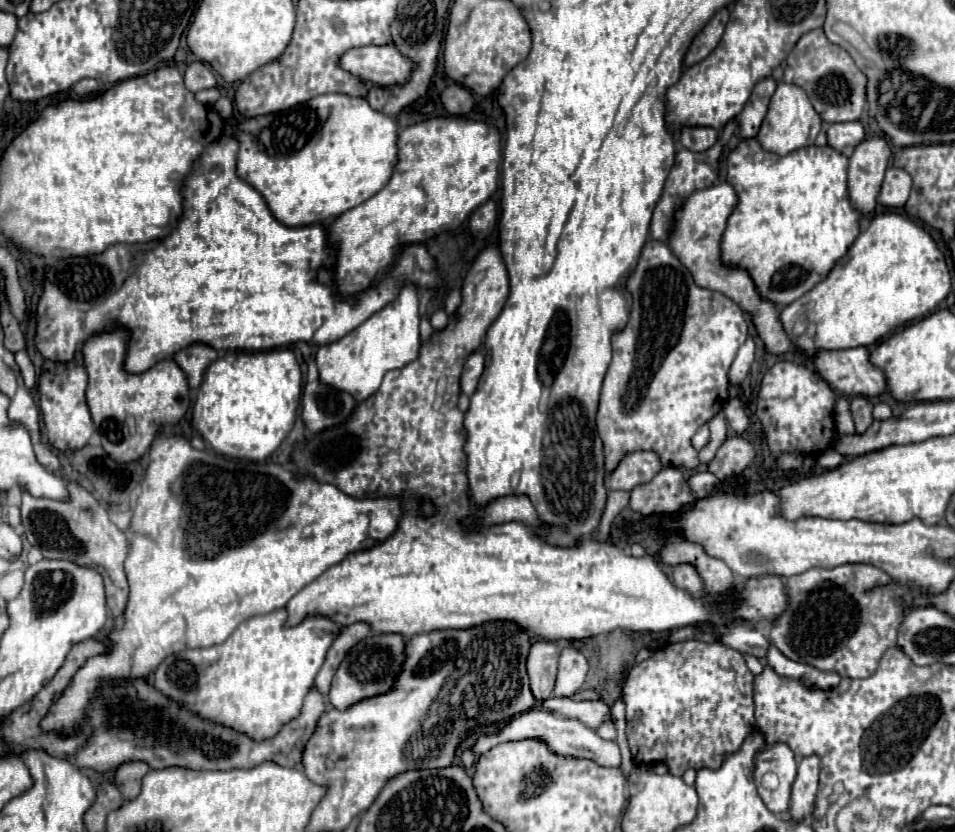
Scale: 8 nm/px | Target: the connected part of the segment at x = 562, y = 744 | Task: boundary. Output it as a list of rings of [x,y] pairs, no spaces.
[[[532,709],[528,713],[516,715],[514,719],[510,719],[510,723],[502,729],[502,733],[498,735],[484,735],[476,741],[476,745],[472,747],[474,753],[486,753],[488,749],[492,749],[498,743],[504,741],[518,741],[518,739],[544,739],[552,751],[560,753],[560,755],[574,755],[574,757],[586,757],[596,761],[598,765],[604,767],[618,767],[620,765],[620,749],[614,741],[604,741],[600,739],[592,729],[584,727],[580,721],[576,719],[558,719],[542,709]]]

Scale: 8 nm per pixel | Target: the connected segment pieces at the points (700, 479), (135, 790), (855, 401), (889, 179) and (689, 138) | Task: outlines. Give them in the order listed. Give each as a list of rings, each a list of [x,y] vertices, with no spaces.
[[[700,471],[700,473],[692,475],[692,477],[688,479],[688,483],[690,483],[692,491],[694,491],[698,497],[710,497],[710,495],[714,493],[714,487],[716,487],[718,479],[716,479],[712,473],[708,473],[708,471]]]
[[[130,761],[130,763],[124,763],[124,765],[120,765],[116,769],[114,785],[120,789],[120,793],[124,795],[124,799],[134,799],[140,793],[142,777],[148,771],[150,771],[150,767],[144,761]]]
[[[852,397],[850,399],[850,413],[854,417],[856,431],[866,431],[872,423],[872,403],[866,397]]]
[[[890,167],[886,171],[878,203],[884,207],[902,207],[910,197],[910,189],[912,189],[912,177],[904,169]]]
[[[684,127],[680,145],[690,151],[706,151],[716,143],[716,131],[712,127]]]

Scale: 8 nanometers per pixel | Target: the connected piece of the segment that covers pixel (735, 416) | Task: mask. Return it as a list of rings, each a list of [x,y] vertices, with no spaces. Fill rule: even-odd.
[[[730,399],[724,405],[724,415],[728,425],[736,431],[736,433],[744,433],[748,429],[748,415],[746,415],[746,403],[742,399]]]

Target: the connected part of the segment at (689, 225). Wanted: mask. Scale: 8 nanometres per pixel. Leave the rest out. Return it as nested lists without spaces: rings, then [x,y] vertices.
[[[716,183],[708,189],[692,193],[676,213],[676,225],[668,245],[672,247],[672,253],[682,261],[682,265],[692,273],[696,285],[724,293],[728,299],[736,301],[746,313],[750,313],[754,329],[758,337],[764,341],[766,351],[774,355],[786,355],[786,353],[800,355],[802,349],[788,337],[788,333],[784,333],[784,325],[780,321],[780,309],[776,307],[774,301],[768,301],[766,297],[760,295],[748,269],[732,267],[722,261],[722,247],[720,247],[722,235],[724,235],[728,217],[732,215],[736,205],[738,205],[738,195],[734,187],[728,183]]]

